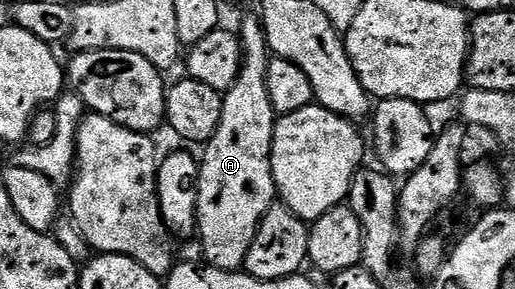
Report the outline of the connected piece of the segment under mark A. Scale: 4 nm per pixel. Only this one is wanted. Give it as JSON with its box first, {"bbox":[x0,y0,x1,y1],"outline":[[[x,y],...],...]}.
{"bbox":[197,16,277,272],"outline":[[[253,16],[253,18],[247,19],[242,24],[241,30],[239,29],[239,37],[241,40],[241,71],[235,80],[235,84],[231,84],[231,88],[224,91],[223,116],[219,120],[219,128],[215,132],[215,136],[204,147],[205,155],[200,155],[199,173],[197,175],[197,234],[199,239],[201,238],[201,250],[205,253],[204,261],[220,270],[232,270],[234,272],[240,271],[244,267],[247,252],[255,240],[255,232],[259,228],[263,216],[269,211],[270,206],[274,205],[277,193],[277,185],[273,183],[273,173],[271,172],[271,148],[273,147],[275,115],[271,108],[271,98],[267,96],[267,68],[269,67],[271,51],[269,49],[269,41],[265,35],[265,27],[260,17]]]}

